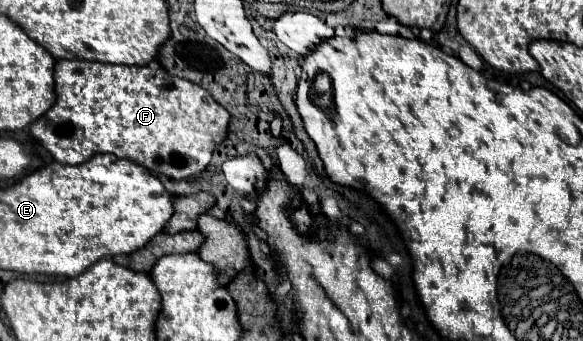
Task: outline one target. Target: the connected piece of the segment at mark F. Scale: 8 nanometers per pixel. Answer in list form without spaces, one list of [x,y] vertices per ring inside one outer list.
[[[58,59],[56,61],[56,103],[30,125],[30,133],[64,165],[80,165],[96,153],[114,153],[120,159],[132,159],[156,175],[170,179],[188,179],[202,173],[214,149],[226,139],[230,113],[218,105],[206,89],[174,77],[164,69],[152,67],[126,67],[106,65],[82,59]]]

